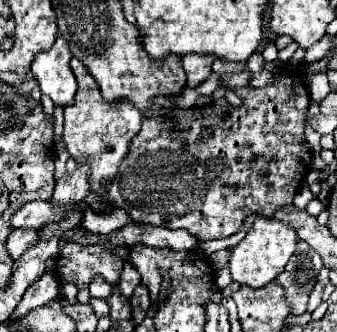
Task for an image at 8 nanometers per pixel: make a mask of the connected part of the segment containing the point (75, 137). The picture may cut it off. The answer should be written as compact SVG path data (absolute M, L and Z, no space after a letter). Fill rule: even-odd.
M73 58L71 68L75 72L75 78L79 82L77 94L73 98L73 104L65 108L65 130L63 140L67 144L69 154L77 160L77 164L89 162L91 166L91 190L101 192L109 180L117 174L117 168L121 160L127 156L129 140L139 132L141 124L141 110L131 106L129 102L105 102L95 78L81 60Z

